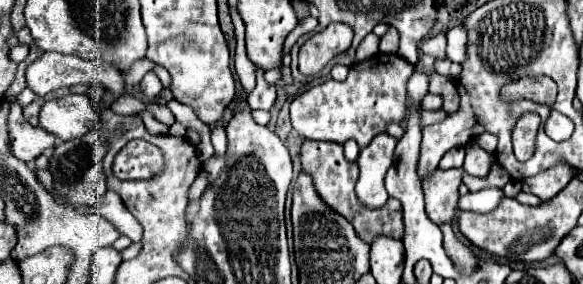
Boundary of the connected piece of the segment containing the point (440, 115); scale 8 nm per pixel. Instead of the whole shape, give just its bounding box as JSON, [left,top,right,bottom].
[420,111,445,127]

